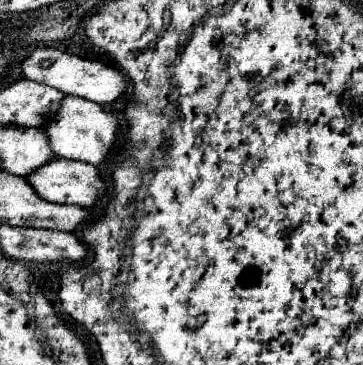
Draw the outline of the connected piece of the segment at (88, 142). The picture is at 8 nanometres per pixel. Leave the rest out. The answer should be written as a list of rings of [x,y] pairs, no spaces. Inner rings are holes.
[[[66,96],[60,112],[44,128],[44,132],[48,134],[52,150],[56,152],[56,156],[80,160],[80,162],[86,162],[92,166],[100,166],[116,146],[118,118],[114,114],[106,112],[98,104],[92,104],[88,100],[80,100],[74,96]]]

